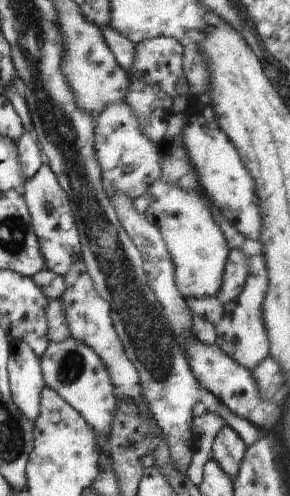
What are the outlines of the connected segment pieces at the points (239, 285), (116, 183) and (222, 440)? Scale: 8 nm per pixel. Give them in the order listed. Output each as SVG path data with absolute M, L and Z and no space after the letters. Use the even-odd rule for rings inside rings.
M232 249L229 252L222 286L216 296L222 304L228 304L242 292L244 283L248 280L248 267L249 256L242 250Z
M125 102L107 106L99 115L94 116L94 150L95 157L101 170L101 180L110 184L118 193L125 194L132 200L146 195L147 190L161 178L161 162L158 145L150 142L150 139L141 131L137 118L134 118L130 105Z
M226 424L214 439L210 458L216 461L220 468L234 480L238 476L246 449L246 443L240 435Z

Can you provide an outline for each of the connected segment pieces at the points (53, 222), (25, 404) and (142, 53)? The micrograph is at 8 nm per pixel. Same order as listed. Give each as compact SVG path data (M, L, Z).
M48 164L40 165L36 174L22 186L22 196L29 208L32 228L38 239L46 266L52 272L64 276L76 259L80 259L80 238L74 213L66 192L62 190L56 175Z
M14 340L7 362L9 387L18 410L33 423L39 415L39 398L46 385L40 357L23 340Z
M154 37L135 45L134 72L140 75L140 79L171 96L172 100L176 96L190 94L189 82L183 73L183 46L179 40L172 37Z

